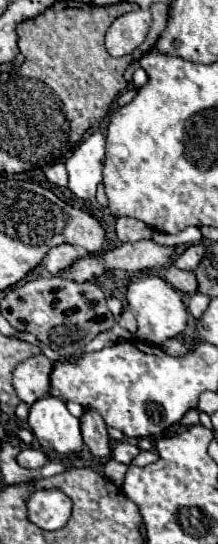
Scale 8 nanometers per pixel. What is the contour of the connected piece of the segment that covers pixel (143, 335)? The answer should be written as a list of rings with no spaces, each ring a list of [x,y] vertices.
[[[159,276],[133,278],[127,286],[127,304],[139,322],[137,338],[151,346],[161,346],[165,340],[175,338],[177,334],[181,334],[185,330],[189,312],[183,302],[183,294]]]

